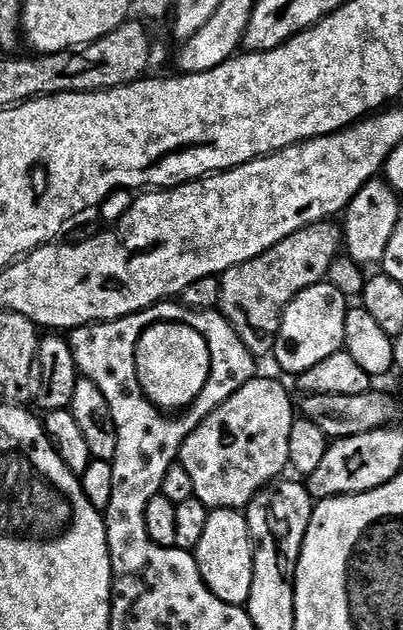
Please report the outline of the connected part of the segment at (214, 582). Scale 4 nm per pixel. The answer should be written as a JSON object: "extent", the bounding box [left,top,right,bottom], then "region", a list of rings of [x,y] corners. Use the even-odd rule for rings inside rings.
{"extent":[196,509,256,606],"region":[[[216,509],[211,512],[208,527],[196,546],[198,564],[212,592],[224,603],[245,606],[254,587],[254,554],[256,542],[250,530],[250,519],[237,509]]]}

